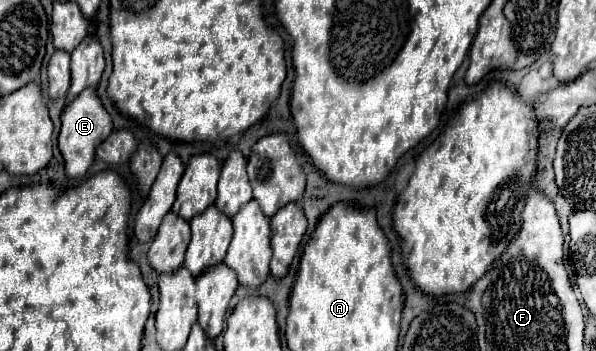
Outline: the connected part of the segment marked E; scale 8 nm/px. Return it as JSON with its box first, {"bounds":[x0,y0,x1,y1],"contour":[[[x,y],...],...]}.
{"bounds":[58,88,112,178],"contour":[[[84,88],[84,92],[80,92],[72,102],[66,104],[62,112],[62,130],[58,136],[58,146],[66,162],[66,174],[70,178],[80,178],[86,174],[86,170],[94,162],[94,148],[102,140],[106,140],[110,132],[112,132],[112,118],[104,110],[94,88]]]}

